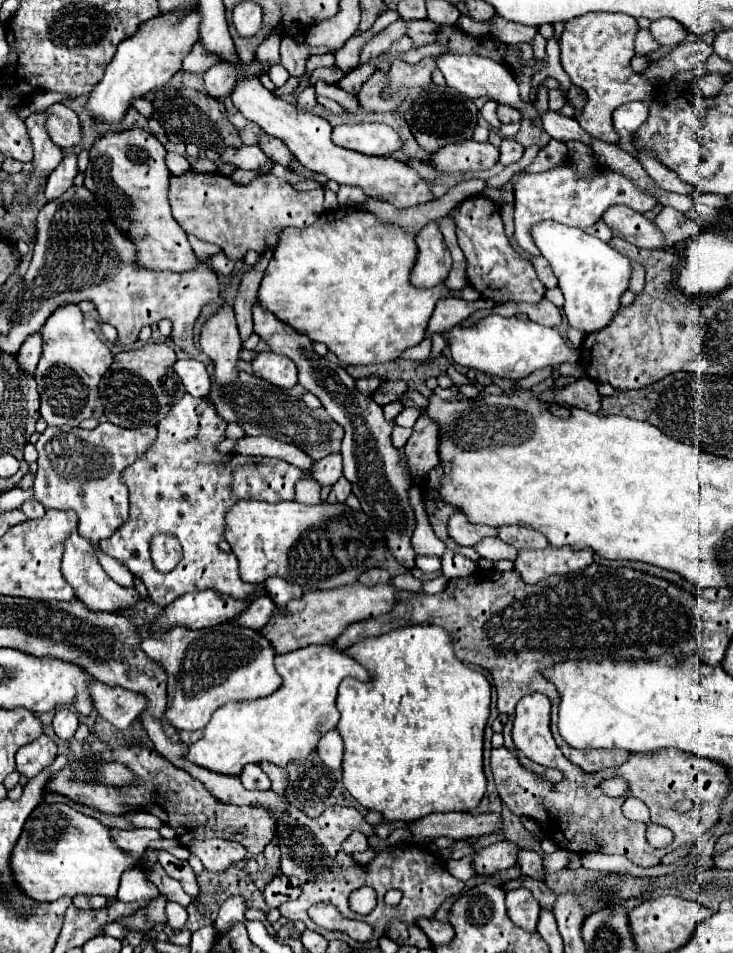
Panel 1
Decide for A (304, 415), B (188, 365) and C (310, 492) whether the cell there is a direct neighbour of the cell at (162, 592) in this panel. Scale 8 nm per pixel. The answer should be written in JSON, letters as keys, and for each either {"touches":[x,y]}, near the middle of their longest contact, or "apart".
{"A":{"touches":[215,410]},"B":{"touches":[195,395]},"C":{"touches":[296,482]}}

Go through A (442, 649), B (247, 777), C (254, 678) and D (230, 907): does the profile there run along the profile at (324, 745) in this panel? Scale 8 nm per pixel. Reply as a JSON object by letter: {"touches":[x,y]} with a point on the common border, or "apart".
{"A":{"touches":[342,746]},"B":"apart","C":"apart","D":"apart"}

